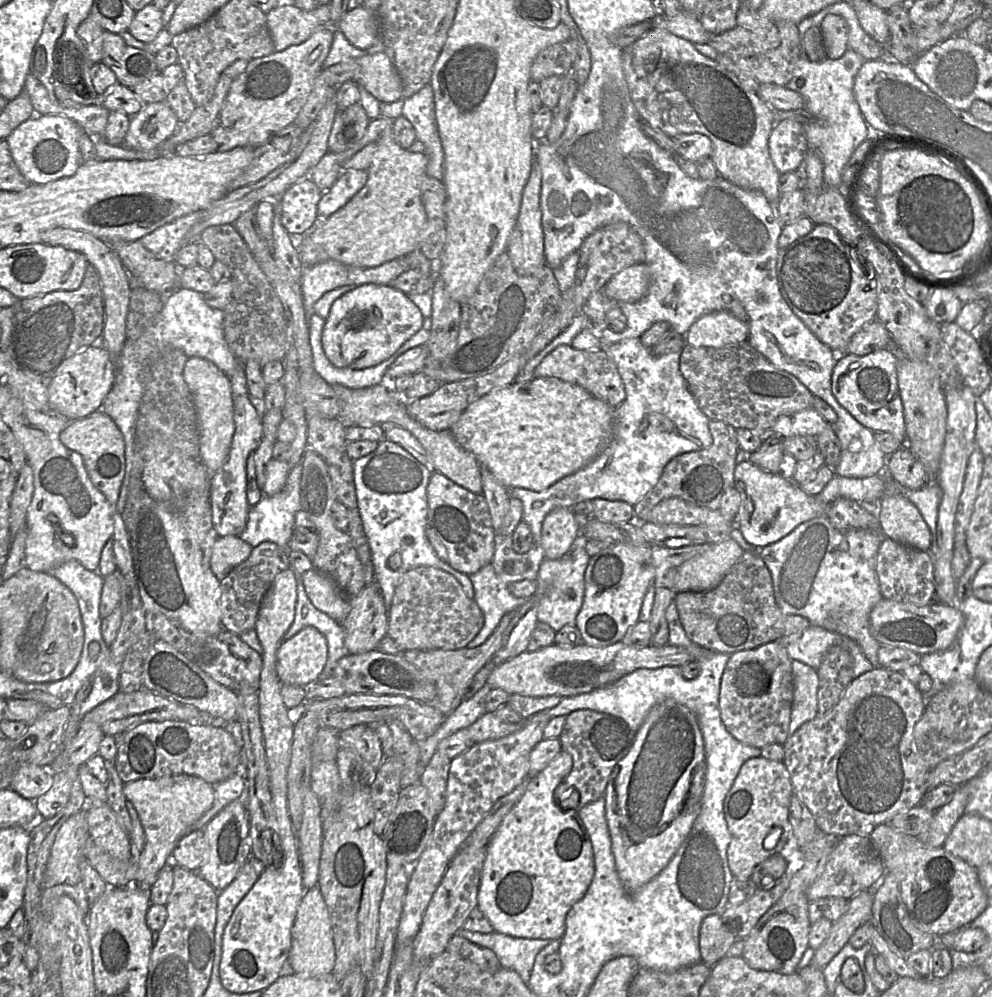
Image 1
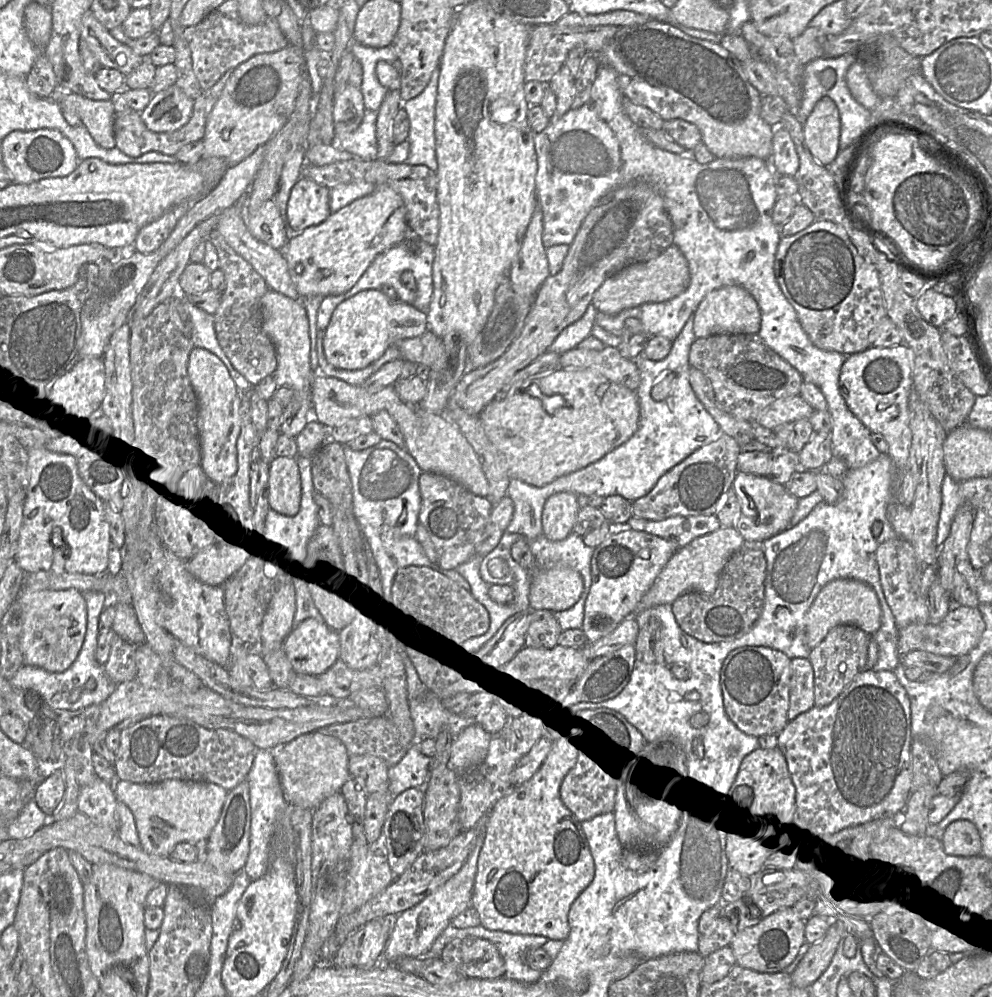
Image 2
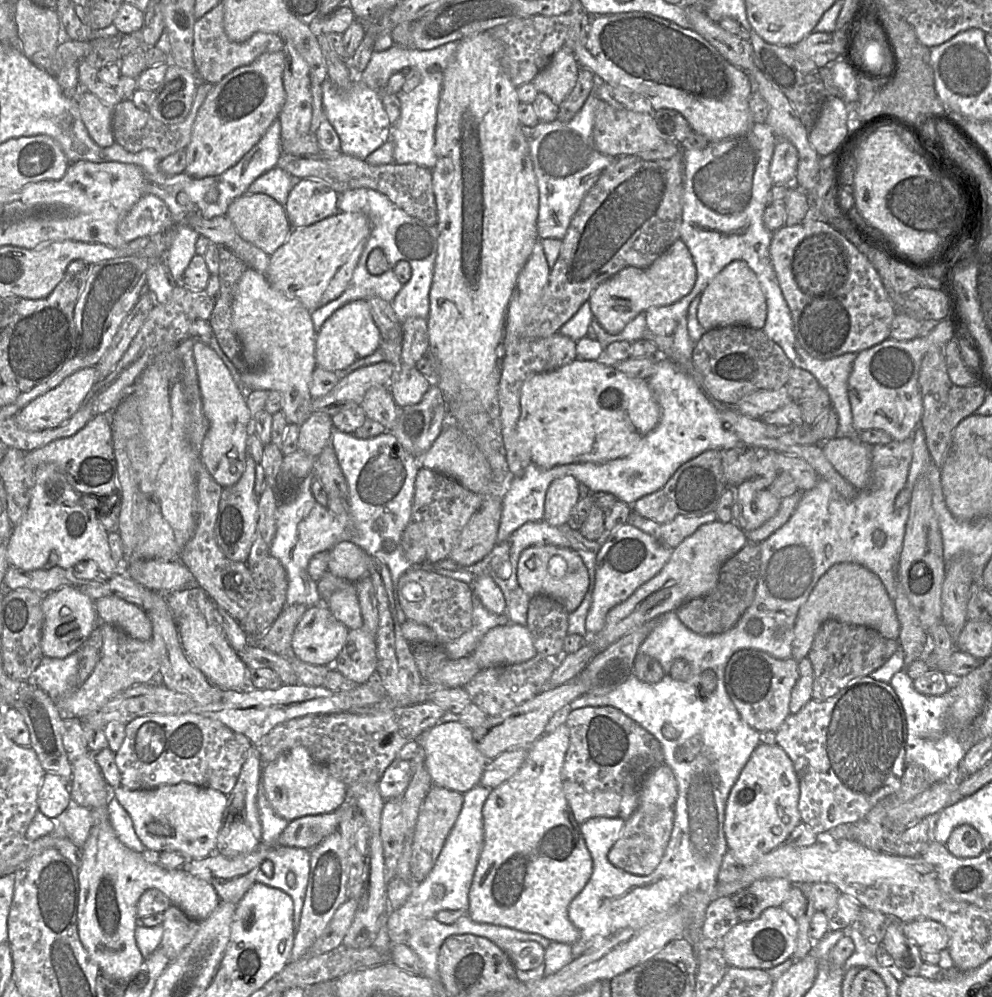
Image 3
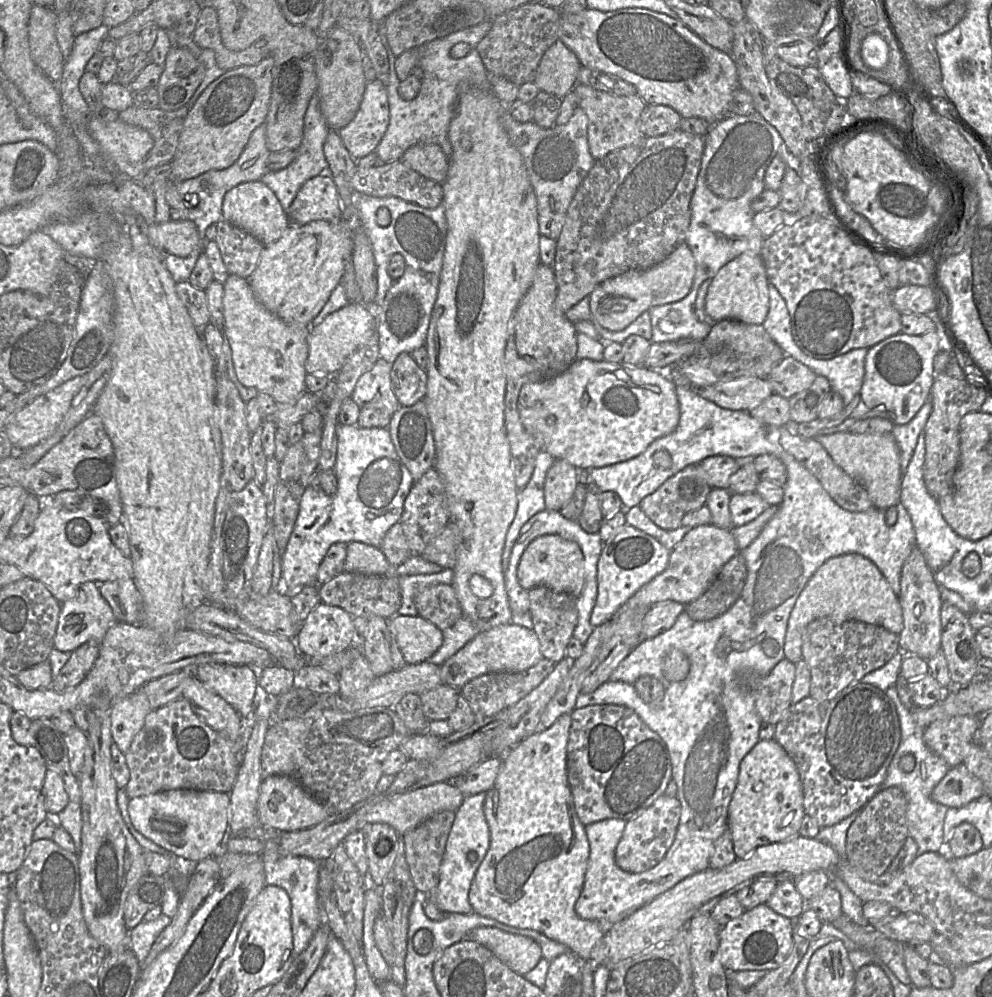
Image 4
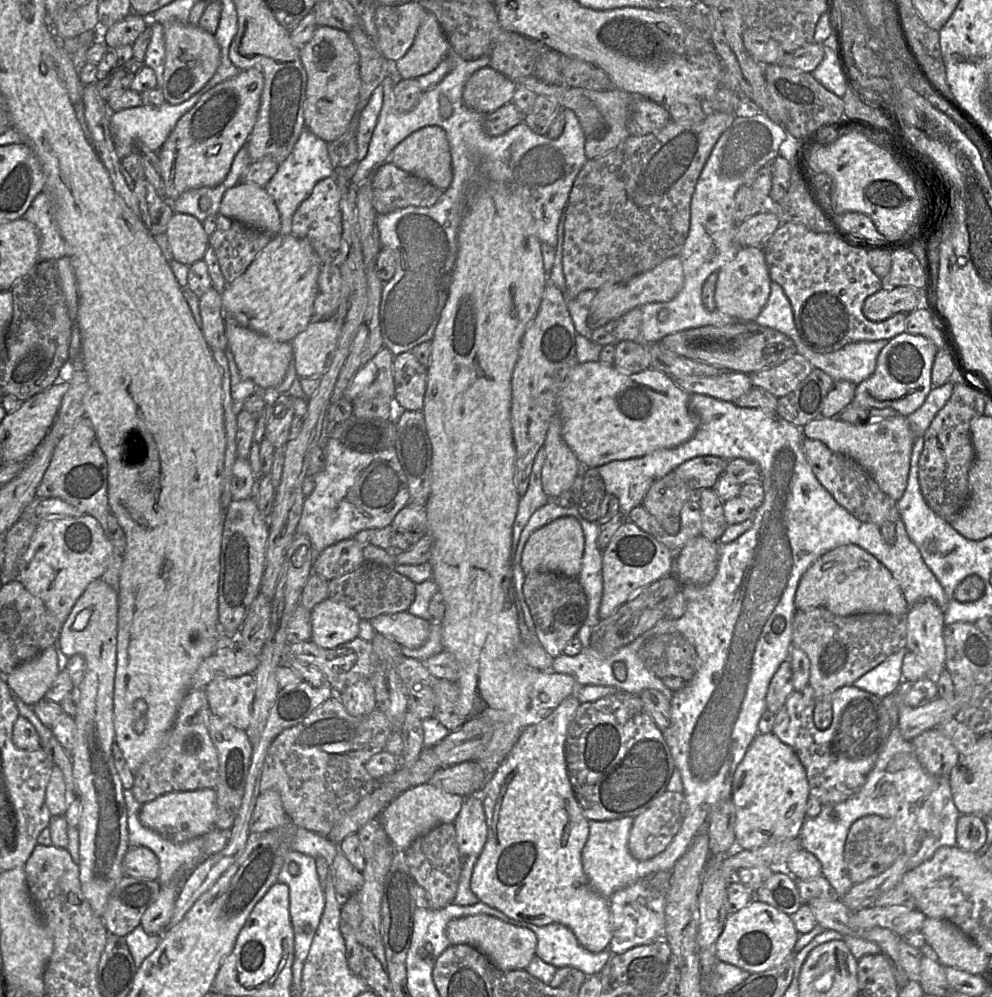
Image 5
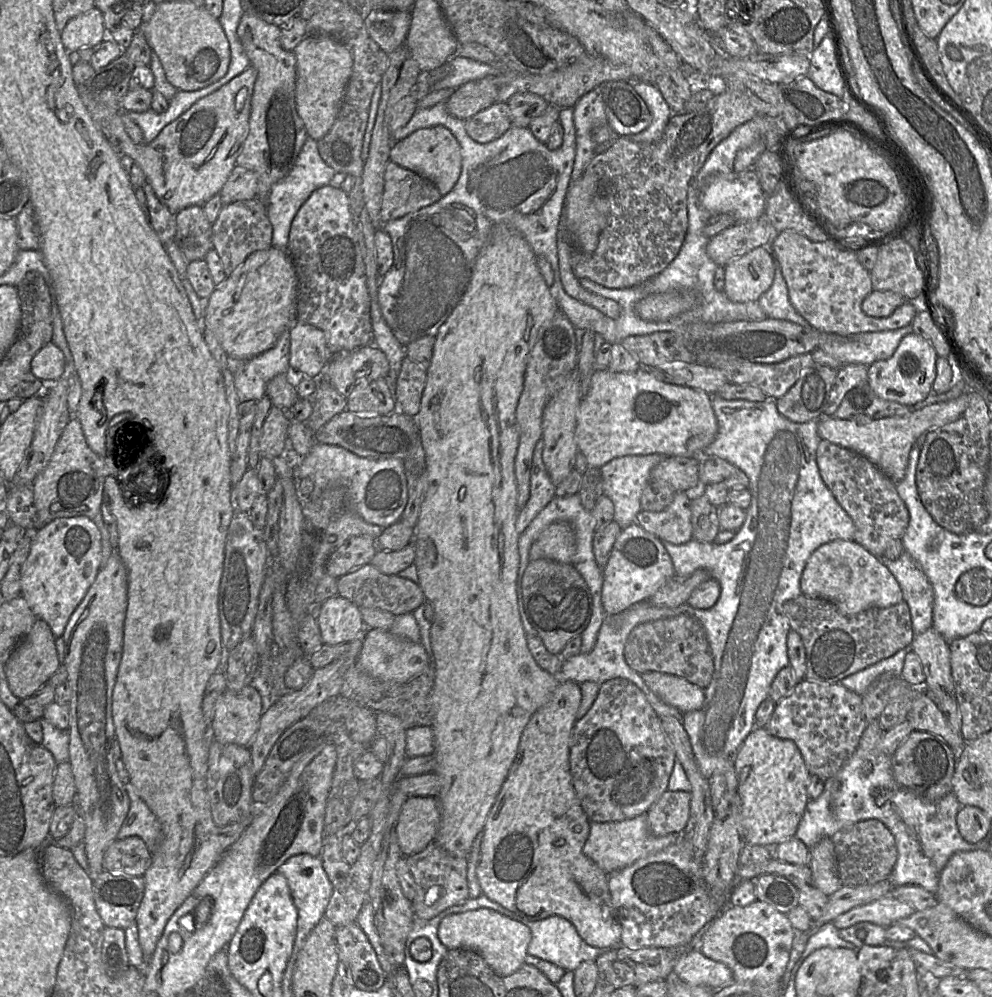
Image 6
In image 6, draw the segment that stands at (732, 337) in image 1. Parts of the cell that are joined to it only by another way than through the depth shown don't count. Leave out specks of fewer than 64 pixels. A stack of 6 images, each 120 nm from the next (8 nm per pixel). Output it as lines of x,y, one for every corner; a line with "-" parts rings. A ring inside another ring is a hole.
757,247
724,267
726,297
736,303
758,301
772,285
775,267
769,247

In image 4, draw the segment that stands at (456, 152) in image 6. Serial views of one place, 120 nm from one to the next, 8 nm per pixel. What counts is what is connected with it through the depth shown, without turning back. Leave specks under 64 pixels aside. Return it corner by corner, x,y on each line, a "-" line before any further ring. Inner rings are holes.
419,143
408,148
400,159
422,176
442,184
449,168
449,159
435,143

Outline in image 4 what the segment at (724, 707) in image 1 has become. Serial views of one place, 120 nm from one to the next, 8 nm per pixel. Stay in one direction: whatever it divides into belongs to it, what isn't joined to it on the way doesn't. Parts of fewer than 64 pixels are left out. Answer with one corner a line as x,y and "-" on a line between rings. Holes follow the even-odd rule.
784,658
766,675
754,670
742,671
739,685
754,699
762,722
776,725
792,704
796,665

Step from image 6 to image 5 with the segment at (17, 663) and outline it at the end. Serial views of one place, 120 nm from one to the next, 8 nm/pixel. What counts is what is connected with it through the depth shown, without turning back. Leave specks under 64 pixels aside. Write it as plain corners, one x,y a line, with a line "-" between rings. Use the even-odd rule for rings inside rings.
50,646
34,659
16,667
5,678
15,697
33,706
45,699
59,673
56,649

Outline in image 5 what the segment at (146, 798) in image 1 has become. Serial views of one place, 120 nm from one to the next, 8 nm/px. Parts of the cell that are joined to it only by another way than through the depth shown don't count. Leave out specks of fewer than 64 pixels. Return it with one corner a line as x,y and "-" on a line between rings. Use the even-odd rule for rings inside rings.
204,788
194,791
175,791
160,795
142,804
140,822
173,843
183,843
202,837
215,828
216,791

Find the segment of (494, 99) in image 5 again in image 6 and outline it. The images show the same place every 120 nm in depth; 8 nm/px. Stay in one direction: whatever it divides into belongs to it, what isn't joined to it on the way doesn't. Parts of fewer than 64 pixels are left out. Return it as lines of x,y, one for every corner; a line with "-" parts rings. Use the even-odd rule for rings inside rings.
495,76
470,81
457,89
446,102
447,111
454,117
467,120
497,101

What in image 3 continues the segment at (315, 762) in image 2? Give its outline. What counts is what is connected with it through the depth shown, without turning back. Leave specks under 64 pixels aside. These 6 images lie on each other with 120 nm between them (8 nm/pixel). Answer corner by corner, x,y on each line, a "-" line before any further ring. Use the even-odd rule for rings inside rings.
297,746
266,764
262,772
266,797
273,810
289,822
308,815
331,813
347,799
347,786
314,762
308,750

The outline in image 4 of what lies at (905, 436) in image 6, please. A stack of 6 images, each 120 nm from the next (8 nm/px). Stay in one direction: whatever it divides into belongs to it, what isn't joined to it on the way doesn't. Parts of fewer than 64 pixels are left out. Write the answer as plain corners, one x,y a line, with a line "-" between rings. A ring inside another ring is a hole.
837,432
815,439
839,468
865,488
875,507
885,510
900,503
902,484
900,453
891,432
884,434

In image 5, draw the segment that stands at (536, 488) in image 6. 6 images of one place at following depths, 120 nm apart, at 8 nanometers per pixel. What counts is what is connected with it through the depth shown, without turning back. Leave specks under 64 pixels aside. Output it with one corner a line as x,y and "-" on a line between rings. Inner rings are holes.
542,446
538,450
538,452
536,454
536,457
534,459
532,471
531,471
531,474
530,474
528,489
527,489
526,493
522,497
520,497
517,515
516,515
516,518
515,518
515,521
514,521
514,524
513,524
512,546
511,546
512,571
513,571
513,557
514,557
514,554
516,552
516,549
517,549
517,545
518,545
518,542
519,542
519,539
520,539
520,535
521,535
525,525
527,524
527,522
529,521
531,516
534,514
534,512
536,512
538,509
545,506
551,500
547,496
547,494
544,492
543,486
542,486
541,478
542,478
542,467
543,467
544,461
545,461
545,449

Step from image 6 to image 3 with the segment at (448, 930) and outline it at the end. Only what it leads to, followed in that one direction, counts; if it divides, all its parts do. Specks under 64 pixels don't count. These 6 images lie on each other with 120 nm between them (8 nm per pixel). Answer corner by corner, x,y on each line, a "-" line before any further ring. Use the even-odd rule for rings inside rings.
510,940
499,947
509,956
516,970
534,970
545,960
546,949
535,941

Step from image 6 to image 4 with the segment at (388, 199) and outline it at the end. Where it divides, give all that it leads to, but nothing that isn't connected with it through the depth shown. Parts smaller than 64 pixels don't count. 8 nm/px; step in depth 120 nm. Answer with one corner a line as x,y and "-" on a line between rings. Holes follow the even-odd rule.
401,160
357,168
351,184
359,194
375,197
393,196
428,209
437,208
443,200
442,184
422,176

